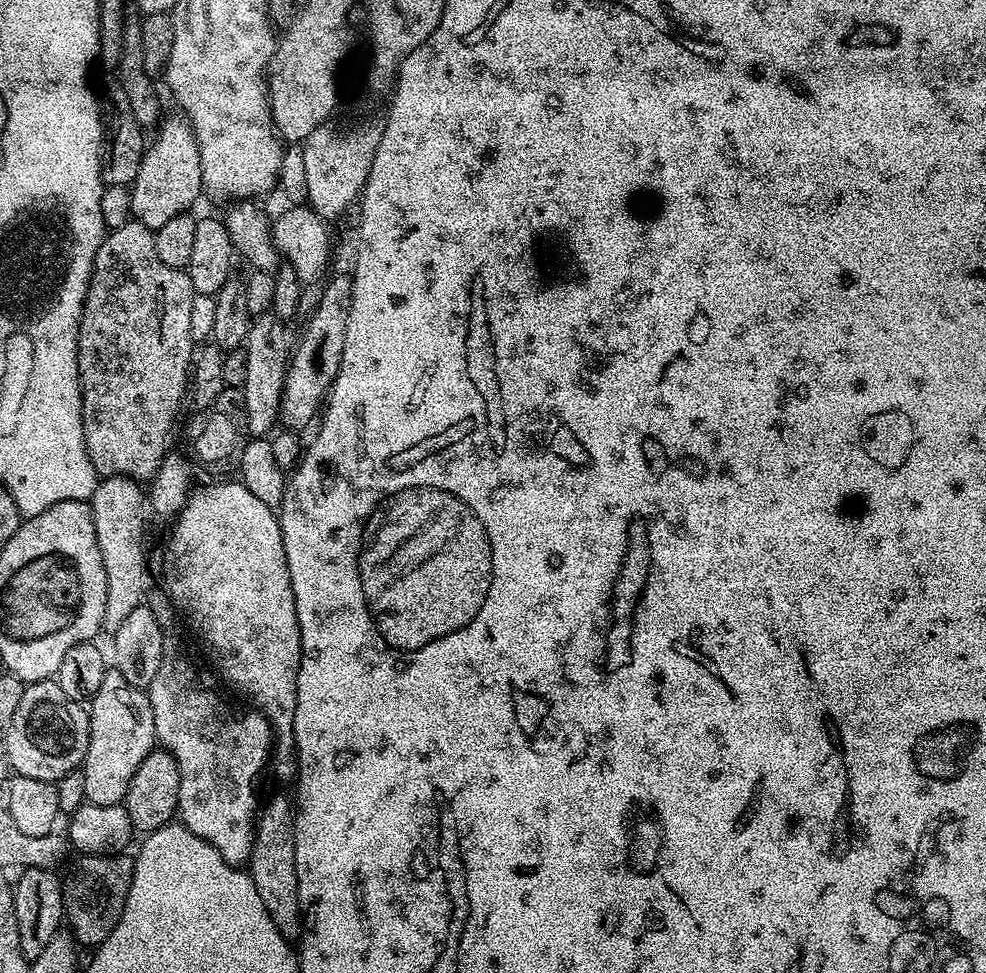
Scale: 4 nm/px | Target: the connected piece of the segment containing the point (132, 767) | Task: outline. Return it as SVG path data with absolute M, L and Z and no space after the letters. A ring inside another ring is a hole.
M105 671L102 686L98 686L90 701L88 749L82 765L86 782L85 801L98 806L121 803L138 766L142 766L157 744L154 710L147 691L126 682L118 671Z

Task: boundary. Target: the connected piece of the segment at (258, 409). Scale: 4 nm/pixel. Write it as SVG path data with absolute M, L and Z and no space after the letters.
M271 311L255 317L248 331L248 337L242 345L246 354L246 382L242 389L244 404L242 415L246 428L253 437L260 438L275 425L280 413L280 398L284 389L284 379L288 369L288 360L292 356L293 341L288 340L288 327L285 321Z

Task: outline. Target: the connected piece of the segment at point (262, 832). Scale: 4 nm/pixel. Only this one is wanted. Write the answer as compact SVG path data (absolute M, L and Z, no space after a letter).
M272 796L263 801L254 820L252 833L252 855L246 861L246 871L252 877L266 914L274 918L281 934L289 942L295 941L302 932L302 917L298 902L298 874L294 866L294 804L284 796Z

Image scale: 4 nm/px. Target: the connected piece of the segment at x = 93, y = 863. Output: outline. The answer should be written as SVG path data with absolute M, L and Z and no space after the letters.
M128 854L115 856L79 857L76 869L62 880L64 890L64 920L67 931L81 949L95 950L106 938L110 938L110 930L118 922L124 909L126 894L132 881L133 857Z

